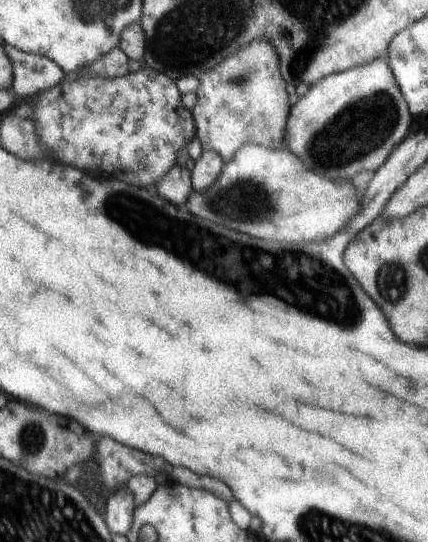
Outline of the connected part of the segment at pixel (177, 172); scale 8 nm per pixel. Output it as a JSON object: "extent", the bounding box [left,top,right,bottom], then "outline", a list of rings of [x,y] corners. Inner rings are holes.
{"extent":[154,164,194,208],"outline":[[[174,164],[164,178],[160,178],[154,188],[159,196],[174,206],[184,208],[188,196],[194,192],[190,181],[190,169]]]}

